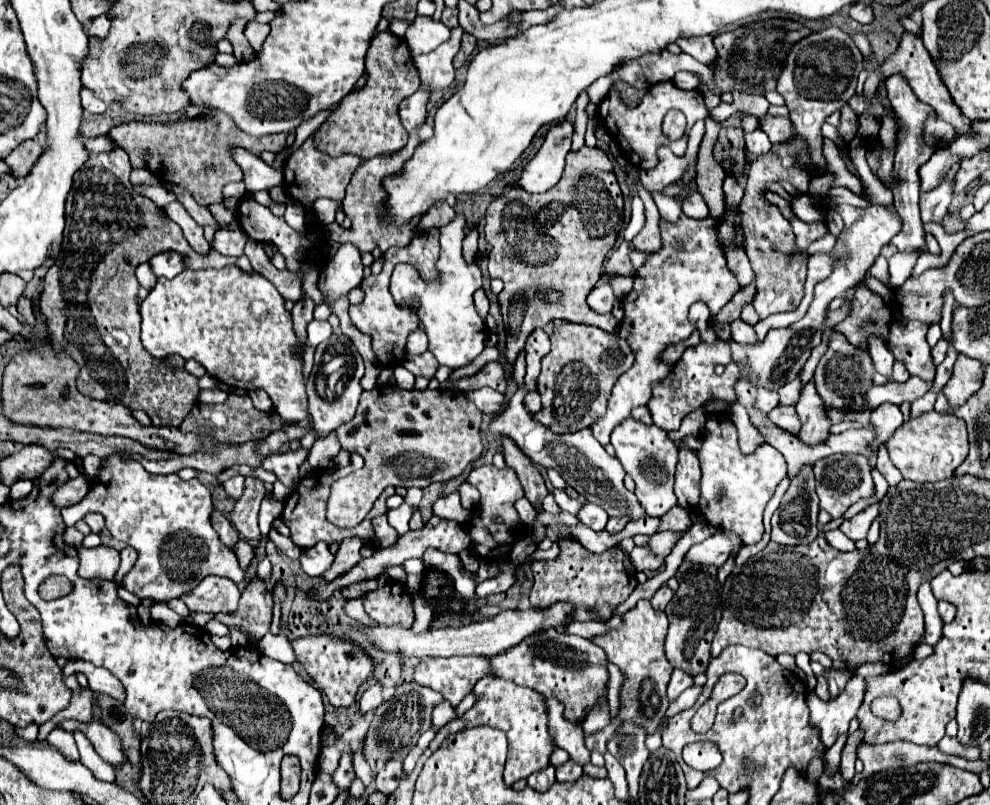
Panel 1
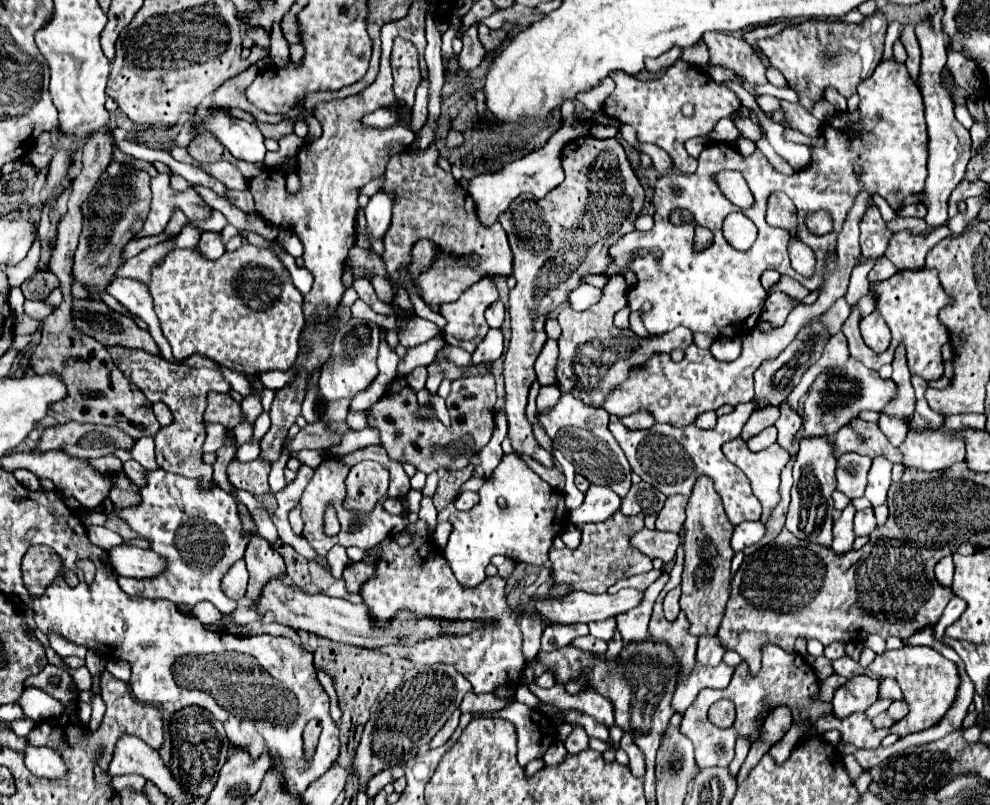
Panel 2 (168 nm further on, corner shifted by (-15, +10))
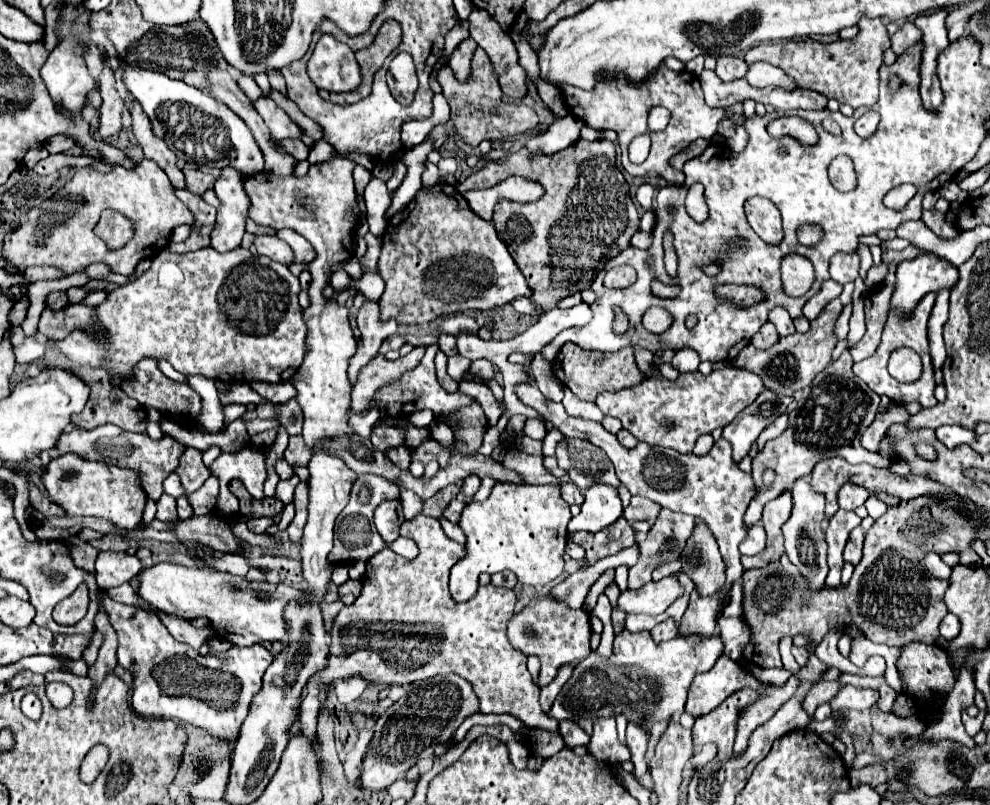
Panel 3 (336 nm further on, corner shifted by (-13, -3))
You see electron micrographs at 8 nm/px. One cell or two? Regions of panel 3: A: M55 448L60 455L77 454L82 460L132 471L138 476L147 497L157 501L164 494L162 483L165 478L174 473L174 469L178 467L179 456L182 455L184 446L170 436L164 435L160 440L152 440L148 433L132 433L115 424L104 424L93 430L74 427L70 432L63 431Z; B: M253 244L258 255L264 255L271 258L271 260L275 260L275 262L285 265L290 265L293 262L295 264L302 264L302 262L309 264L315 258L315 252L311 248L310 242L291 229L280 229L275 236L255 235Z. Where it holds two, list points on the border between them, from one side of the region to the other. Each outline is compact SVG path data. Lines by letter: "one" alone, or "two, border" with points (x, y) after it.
A: one
B: two, border (275, 236), (290, 248), (293, 261)

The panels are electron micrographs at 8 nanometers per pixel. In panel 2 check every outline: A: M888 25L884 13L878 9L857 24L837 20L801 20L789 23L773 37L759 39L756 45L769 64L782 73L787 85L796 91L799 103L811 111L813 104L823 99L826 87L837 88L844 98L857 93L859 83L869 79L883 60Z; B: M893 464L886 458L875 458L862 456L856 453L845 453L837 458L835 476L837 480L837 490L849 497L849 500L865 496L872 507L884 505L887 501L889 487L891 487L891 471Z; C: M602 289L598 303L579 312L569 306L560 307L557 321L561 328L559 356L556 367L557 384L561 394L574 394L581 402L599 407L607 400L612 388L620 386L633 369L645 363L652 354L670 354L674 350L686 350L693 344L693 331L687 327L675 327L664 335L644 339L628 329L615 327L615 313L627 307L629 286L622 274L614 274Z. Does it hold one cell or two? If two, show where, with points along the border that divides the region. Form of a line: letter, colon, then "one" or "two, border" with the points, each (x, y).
A: one
B: two, border (873, 460), (866, 475), (865, 495)
C: one

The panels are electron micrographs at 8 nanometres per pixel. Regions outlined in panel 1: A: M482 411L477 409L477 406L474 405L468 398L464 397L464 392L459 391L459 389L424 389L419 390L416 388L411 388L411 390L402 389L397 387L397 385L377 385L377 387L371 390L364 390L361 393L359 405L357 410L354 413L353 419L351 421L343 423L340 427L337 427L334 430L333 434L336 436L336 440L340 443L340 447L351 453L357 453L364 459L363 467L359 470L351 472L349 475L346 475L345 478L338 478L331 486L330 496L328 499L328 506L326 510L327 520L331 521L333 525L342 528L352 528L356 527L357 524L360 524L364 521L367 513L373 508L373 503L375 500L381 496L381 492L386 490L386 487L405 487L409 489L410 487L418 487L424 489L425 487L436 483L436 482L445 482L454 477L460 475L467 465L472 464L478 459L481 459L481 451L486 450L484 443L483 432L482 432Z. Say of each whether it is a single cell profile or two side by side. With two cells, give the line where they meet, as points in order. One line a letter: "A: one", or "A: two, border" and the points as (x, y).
A: one

